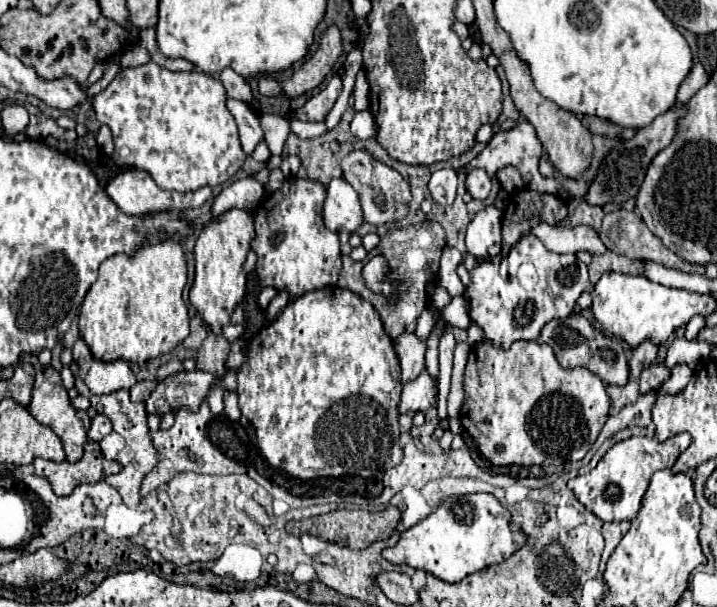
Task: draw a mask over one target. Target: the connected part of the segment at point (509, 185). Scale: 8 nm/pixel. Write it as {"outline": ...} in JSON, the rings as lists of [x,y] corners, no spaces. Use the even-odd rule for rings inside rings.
{"outline":[[[511,165],[500,169],[496,177],[498,181],[500,181],[502,189],[504,189],[504,191],[508,191],[508,193],[514,193],[514,191],[518,191],[518,189],[522,189],[522,187],[524,187],[522,175],[520,175],[518,170]]]}

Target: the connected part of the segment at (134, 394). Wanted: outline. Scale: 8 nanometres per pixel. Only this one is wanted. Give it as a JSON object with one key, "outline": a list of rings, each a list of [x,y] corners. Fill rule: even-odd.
{"outline":[[[148,379],[148,381],[138,381],[136,385],[130,387],[130,399],[132,401],[146,401],[150,397],[150,393],[154,391],[154,387],[158,385],[156,379]]]}

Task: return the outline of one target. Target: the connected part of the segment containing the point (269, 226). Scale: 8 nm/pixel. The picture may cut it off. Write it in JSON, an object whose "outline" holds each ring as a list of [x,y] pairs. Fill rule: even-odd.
{"outline":[[[286,179],[280,191],[270,193],[254,211],[254,223],[256,223],[256,237],[252,239],[252,249],[258,253],[256,273],[260,277],[262,287],[274,287],[278,291],[288,291],[290,299],[296,299],[308,291],[324,289],[338,283],[338,275],[342,269],[342,257],[340,257],[340,243],[338,235],[328,231],[324,223],[316,223],[316,217],[322,213],[322,203],[326,197],[326,189],[318,181],[310,179]]]}

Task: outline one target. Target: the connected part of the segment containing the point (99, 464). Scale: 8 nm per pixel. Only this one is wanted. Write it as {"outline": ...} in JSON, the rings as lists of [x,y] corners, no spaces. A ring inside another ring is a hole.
{"outline":[[[88,441],[84,445],[84,455],[76,463],[68,461],[56,463],[48,459],[36,459],[32,465],[34,465],[34,475],[48,479],[54,493],[60,497],[70,495],[82,483],[96,483],[104,479],[108,473],[112,475],[120,471],[120,465],[112,461],[108,463],[102,457],[100,445],[96,441]]]}

